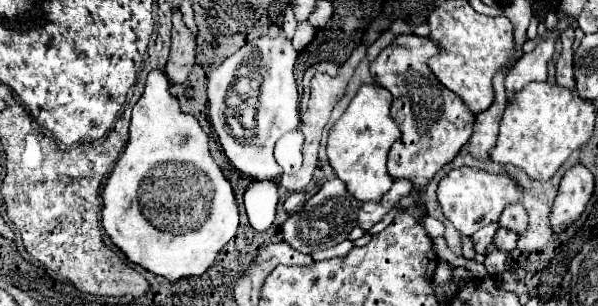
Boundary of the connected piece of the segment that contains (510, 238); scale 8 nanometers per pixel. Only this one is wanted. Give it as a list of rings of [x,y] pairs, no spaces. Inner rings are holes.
[[[499,228],[497,234],[495,234],[495,238],[493,238],[493,242],[495,242],[495,246],[497,246],[501,252],[511,252],[511,250],[515,250],[515,246],[517,246],[517,238],[519,238],[519,236],[517,236],[513,230]]]

